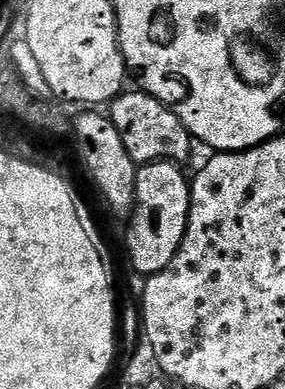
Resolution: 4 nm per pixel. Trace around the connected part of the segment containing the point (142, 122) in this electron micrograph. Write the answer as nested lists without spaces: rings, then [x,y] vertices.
[[[142,89],[135,90],[125,90],[110,104],[110,118],[122,137],[122,145],[126,145],[126,153],[130,153],[130,157],[138,165],[161,161],[184,165],[192,147],[194,148],[192,136],[182,125],[182,121],[178,121],[176,114],[166,105],[162,105],[162,101]]]

